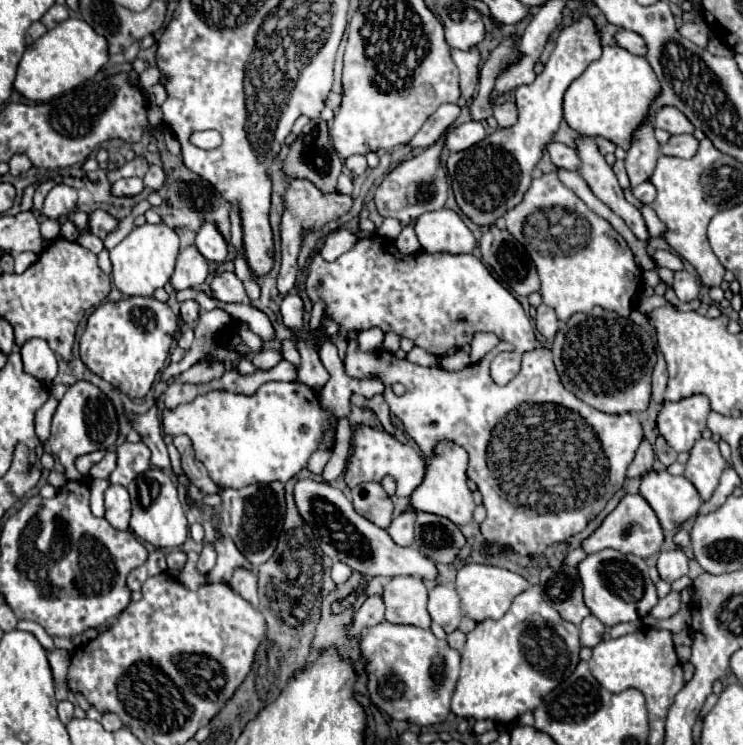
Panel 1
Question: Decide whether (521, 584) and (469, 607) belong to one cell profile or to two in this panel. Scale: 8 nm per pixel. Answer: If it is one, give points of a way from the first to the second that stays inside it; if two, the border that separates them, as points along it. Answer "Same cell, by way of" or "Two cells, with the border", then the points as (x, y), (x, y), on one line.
Same cell, by way of (493, 591)

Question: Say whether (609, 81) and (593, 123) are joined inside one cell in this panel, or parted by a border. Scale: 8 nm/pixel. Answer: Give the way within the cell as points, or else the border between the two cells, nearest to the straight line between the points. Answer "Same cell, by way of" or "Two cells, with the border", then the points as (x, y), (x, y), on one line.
Same cell, by way of (586, 96)

